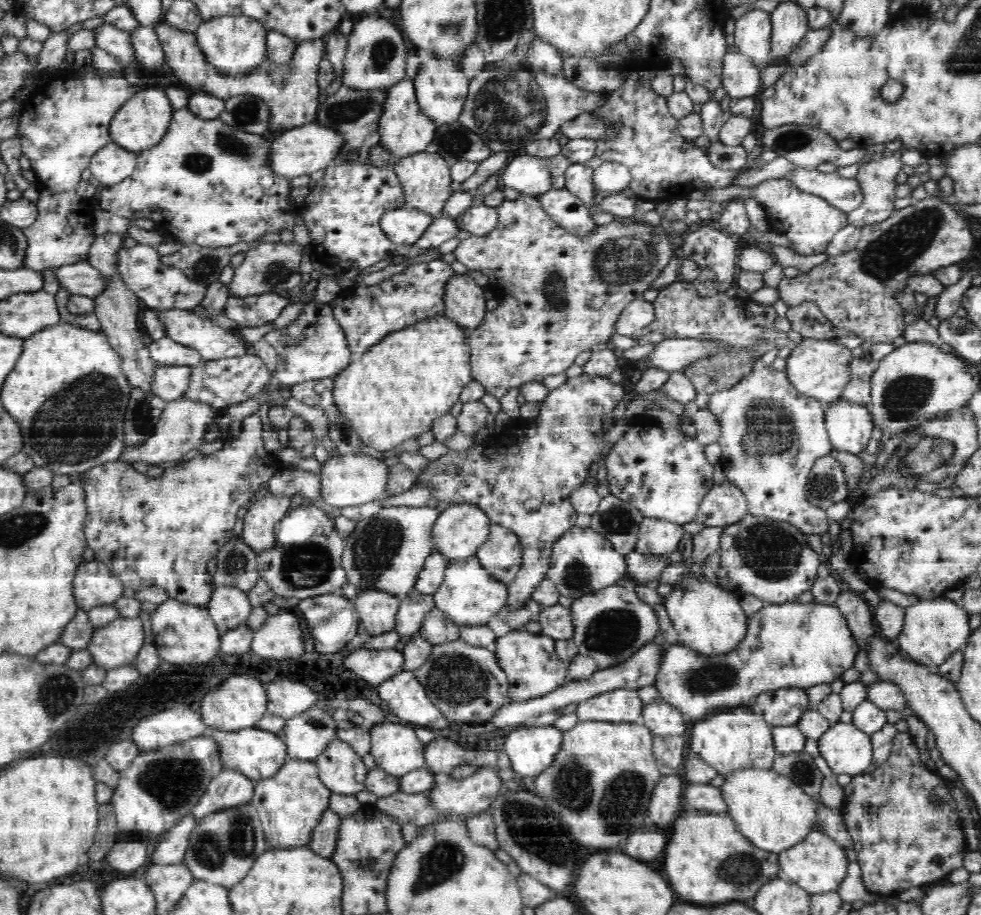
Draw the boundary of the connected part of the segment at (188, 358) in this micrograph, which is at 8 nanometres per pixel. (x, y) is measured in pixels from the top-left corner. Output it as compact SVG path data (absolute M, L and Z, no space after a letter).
M168 335L149 344L150 355L160 365L194 366L201 361L198 351L172 340Z

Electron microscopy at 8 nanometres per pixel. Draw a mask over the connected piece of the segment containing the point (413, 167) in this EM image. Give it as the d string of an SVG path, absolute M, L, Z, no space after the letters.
M435 149L422 152L410 158L395 161L392 166L396 176L400 179L406 193L407 206L427 212L433 217L444 215L448 200L453 196L455 189L452 186L451 167L446 164Z

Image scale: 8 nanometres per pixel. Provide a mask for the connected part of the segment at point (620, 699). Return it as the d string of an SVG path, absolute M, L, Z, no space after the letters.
M618 689L578 703L576 712L580 721L637 723L644 708L638 690Z

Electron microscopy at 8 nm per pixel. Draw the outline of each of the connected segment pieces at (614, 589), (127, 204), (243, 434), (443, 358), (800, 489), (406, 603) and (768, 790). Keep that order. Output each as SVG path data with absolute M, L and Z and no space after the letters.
M626 572L617 583L578 598L570 607L575 630L572 639L578 645L579 655L594 660L599 671L626 664L642 646L656 638L658 617L654 608L638 595L640 586L645 586L645 582Z
M189 109L175 110L172 122L168 127L168 132L164 138L153 147L139 151L137 155L137 163L134 172L120 183L100 187L98 194L94 197L97 207L114 214L116 216L127 218L131 221L136 221L138 218L146 218L152 220L155 227L153 231L161 233L172 241L181 242L182 245L192 246L195 244L200 248L222 248L234 246L234 244L252 242L262 240L268 234L292 234L298 226L302 226L302 215L300 205L296 204L296 198L292 194L292 179L290 177L278 175L277 169L273 167L273 148L278 138L288 130L289 127L284 125L270 130L268 133L254 134L231 124L224 122L220 117L215 119L202 119L200 116L190 112Z
M253 414L243 420L238 438L224 441L224 446L212 454L196 456L175 468L166 469L160 478L141 477L135 464L122 459L82 474L86 479L90 507L86 537L95 558L110 563L124 584L136 591L156 585L180 604L207 607L216 590L214 575L208 573L208 562L233 542L238 512L244 506L249 507L256 492L285 468L278 453L270 453L264 448L263 438L260 417Z
M448 317L428 320L388 336L333 378L332 399L336 412L348 419L362 445L388 452L406 440L418 439L434 428L434 422L452 411L471 376L470 347L463 329Z
M769 365L756 366L732 388L714 393L707 410L716 417L721 429L717 444L723 454L722 466L727 483L742 491L749 514L793 524L805 536L829 534L830 521L825 509L814 506L806 498L806 486L815 463L833 450L826 429L827 406L817 399L799 395L787 374Z
M412 589L408 595L401 598L395 630L402 636L419 633L426 616L435 607L436 603L432 594L422 594L418 589Z
M773 770L742 771L726 776L720 788L730 807L730 816L742 834L756 847L768 852L789 851L804 842L821 822L821 801Z

